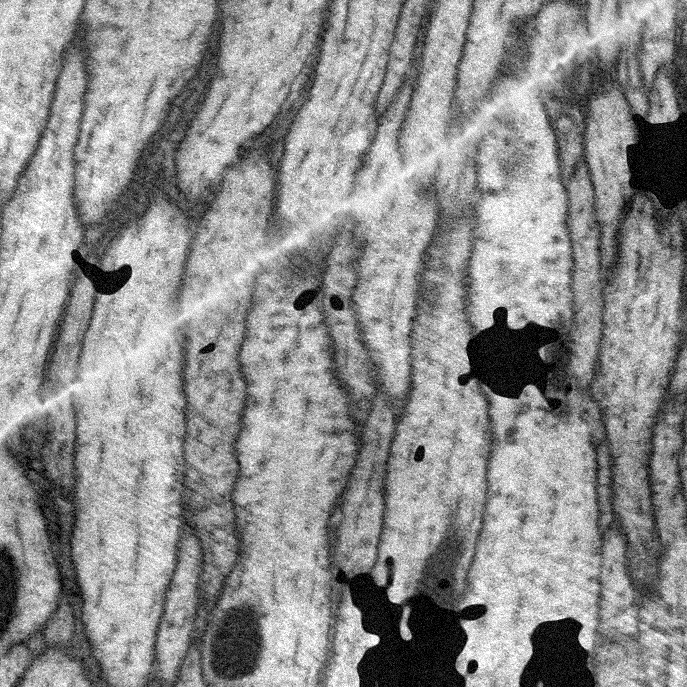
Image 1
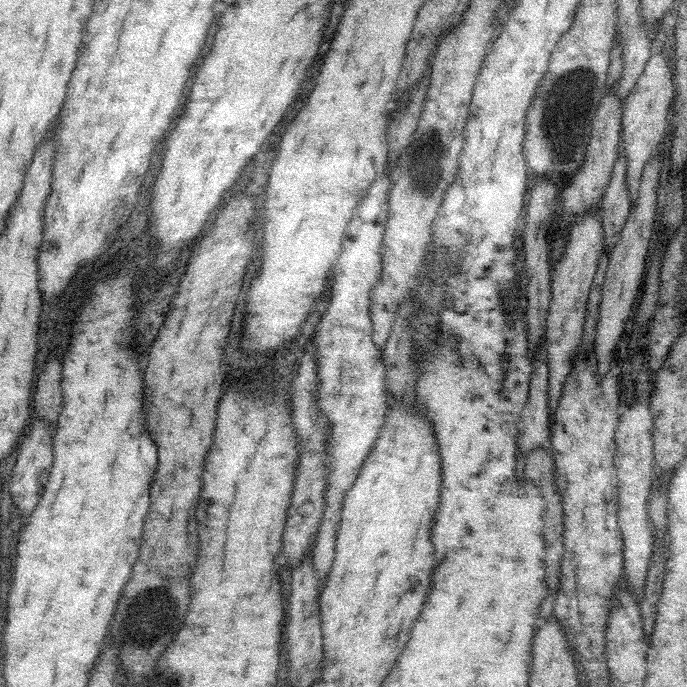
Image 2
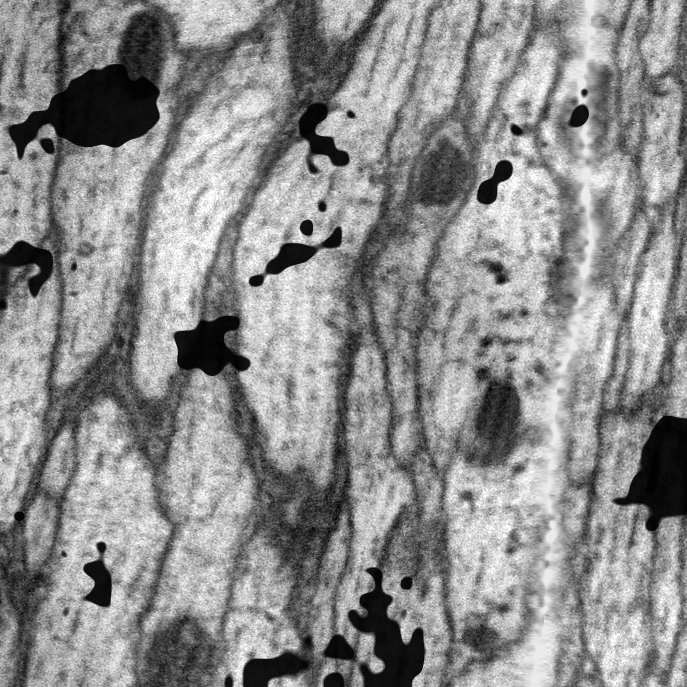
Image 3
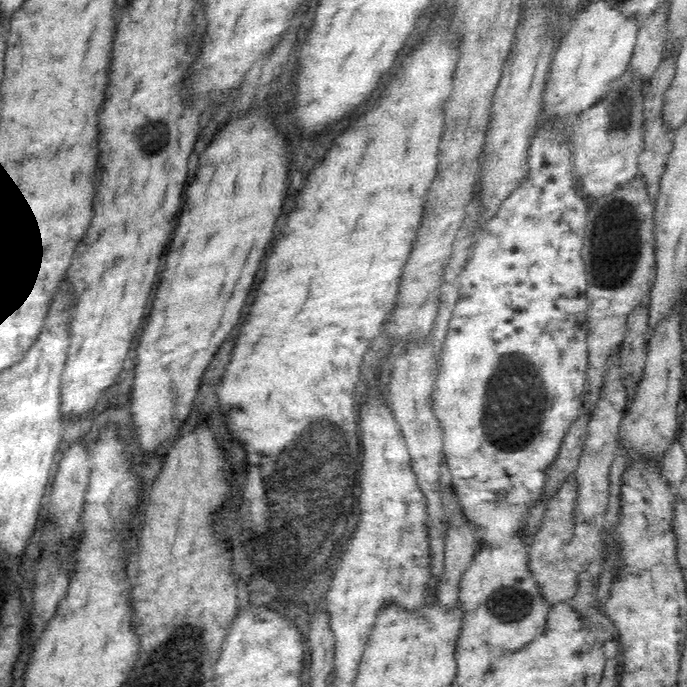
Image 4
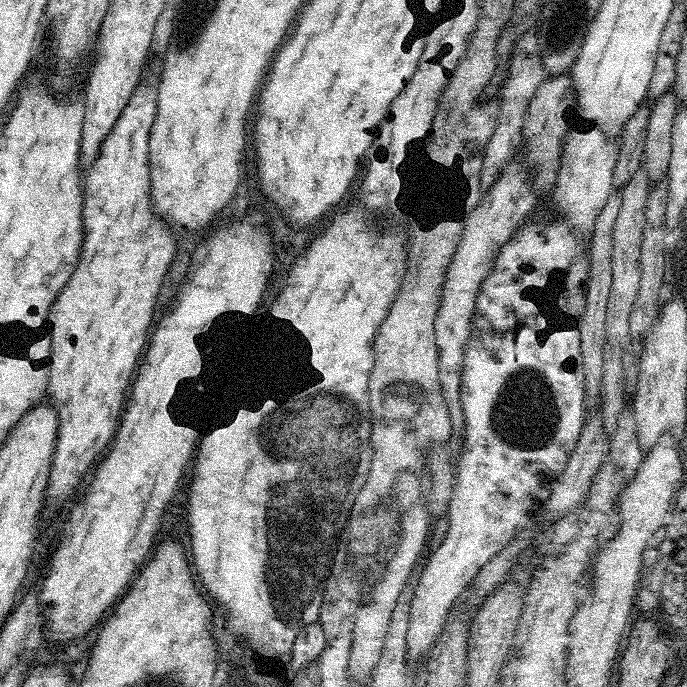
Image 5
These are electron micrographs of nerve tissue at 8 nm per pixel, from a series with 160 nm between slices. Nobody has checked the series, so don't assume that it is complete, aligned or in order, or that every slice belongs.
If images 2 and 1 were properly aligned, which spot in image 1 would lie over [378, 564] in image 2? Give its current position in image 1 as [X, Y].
[420, 548]

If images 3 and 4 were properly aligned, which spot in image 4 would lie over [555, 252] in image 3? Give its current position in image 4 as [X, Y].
[579, 246]

